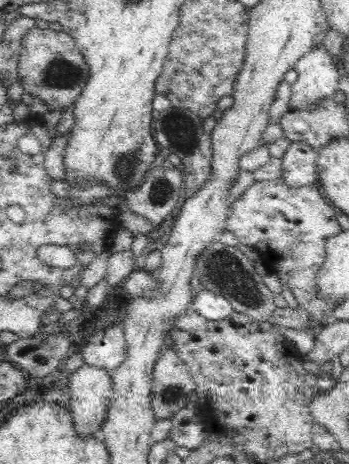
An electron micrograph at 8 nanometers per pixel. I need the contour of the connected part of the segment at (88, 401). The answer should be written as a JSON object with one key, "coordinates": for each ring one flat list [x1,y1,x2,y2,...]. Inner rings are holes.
{"coordinates":[[84,364,75,369,67,377,68,393,71,399,68,401,72,421,78,434,100,433,101,423,105,420,108,404,113,392,111,372,98,366]]}

